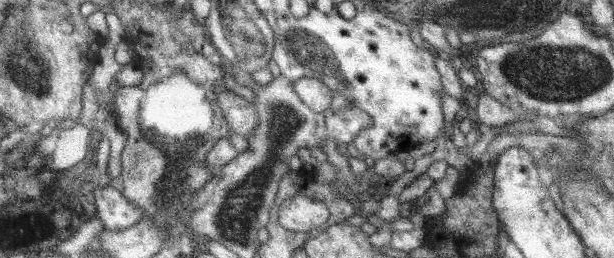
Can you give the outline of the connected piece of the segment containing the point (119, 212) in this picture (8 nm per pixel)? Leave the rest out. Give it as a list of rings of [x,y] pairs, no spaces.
[[[106,185],[94,191],[97,215],[110,231],[122,231],[142,221],[145,211],[128,199],[122,191]]]

